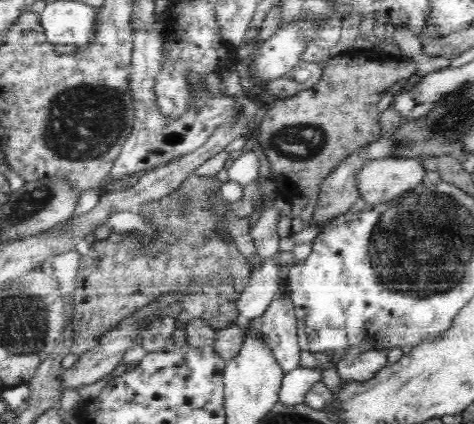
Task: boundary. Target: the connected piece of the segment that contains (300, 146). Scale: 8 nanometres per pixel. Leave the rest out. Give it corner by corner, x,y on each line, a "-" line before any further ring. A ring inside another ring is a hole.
367,48
361,50
360,55
350,58
347,55
333,55
323,67
323,74
320,81
306,91
300,91
284,101
278,101
272,105
267,105
267,110
261,114
258,127
259,134
255,137
258,144
263,148
266,160
270,162
270,175
272,179
276,175
288,177
296,184
296,192
301,192
300,199
290,203
289,217
302,219
307,225
307,221
314,213
315,203
319,201
322,183
330,176
334,168
345,161
352,153
365,148
380,139
382,127
380,122
381,114
378,112
378,103
388,89
398,83
400,79
410,78
417,73
416,62
405,56
391,56
376,50

